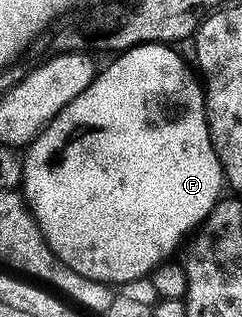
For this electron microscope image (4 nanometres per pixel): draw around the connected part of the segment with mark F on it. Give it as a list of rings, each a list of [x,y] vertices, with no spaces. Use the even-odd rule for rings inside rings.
[[[136,44],[133,48],[125,48],[119,53],[120,56],[117,60],[109,62],[105,68],[101,67],[97,71],[96,75],[92,77],[90,86],[86,86],[86,90],[82,90],[82,94],[78,94],[78,98],[74,98],[74,102],[70,102],[66,107],[59,112],[50,123],[43,128],[37,135],[35,140],[31,144],[27,145],[26,151],[22,156],[22,195],[28,202],[28,209],[32,211],[32,217],[38,222],[38,226],[42,230],[42,234],[46,238],[46,242],[54,251],[56,256],[63,262],[68,264],[75,272],[82,274],[88,280],[98,280],[101,284],[109,286],[119,286],[130,282],[130,278],[138,278],[139,276],[146,276],[151,273],[152,269],[156,265],[162,263],[163,260],[169,259],[173,255],[172,252],[176,248],[176,243],[183,238],[184,235],[187,237],[193,230],[199,229],[200,225],[204,223],[206,217],[212,213],[212,205],[217,200],[221,199],[222,192],[220,192],[220,184],[225,183],[224,171],[220,169],[220,163],[216,157],[216,151],[212,145],[212,139],[210,138],[210,130],[208,129],[208,119],[206,118],[206,110],[204,109],[204,89],[201,81],[198,79],[197,73],[183,60],[182,57],[176,53],[175,47],[166,44]]]

